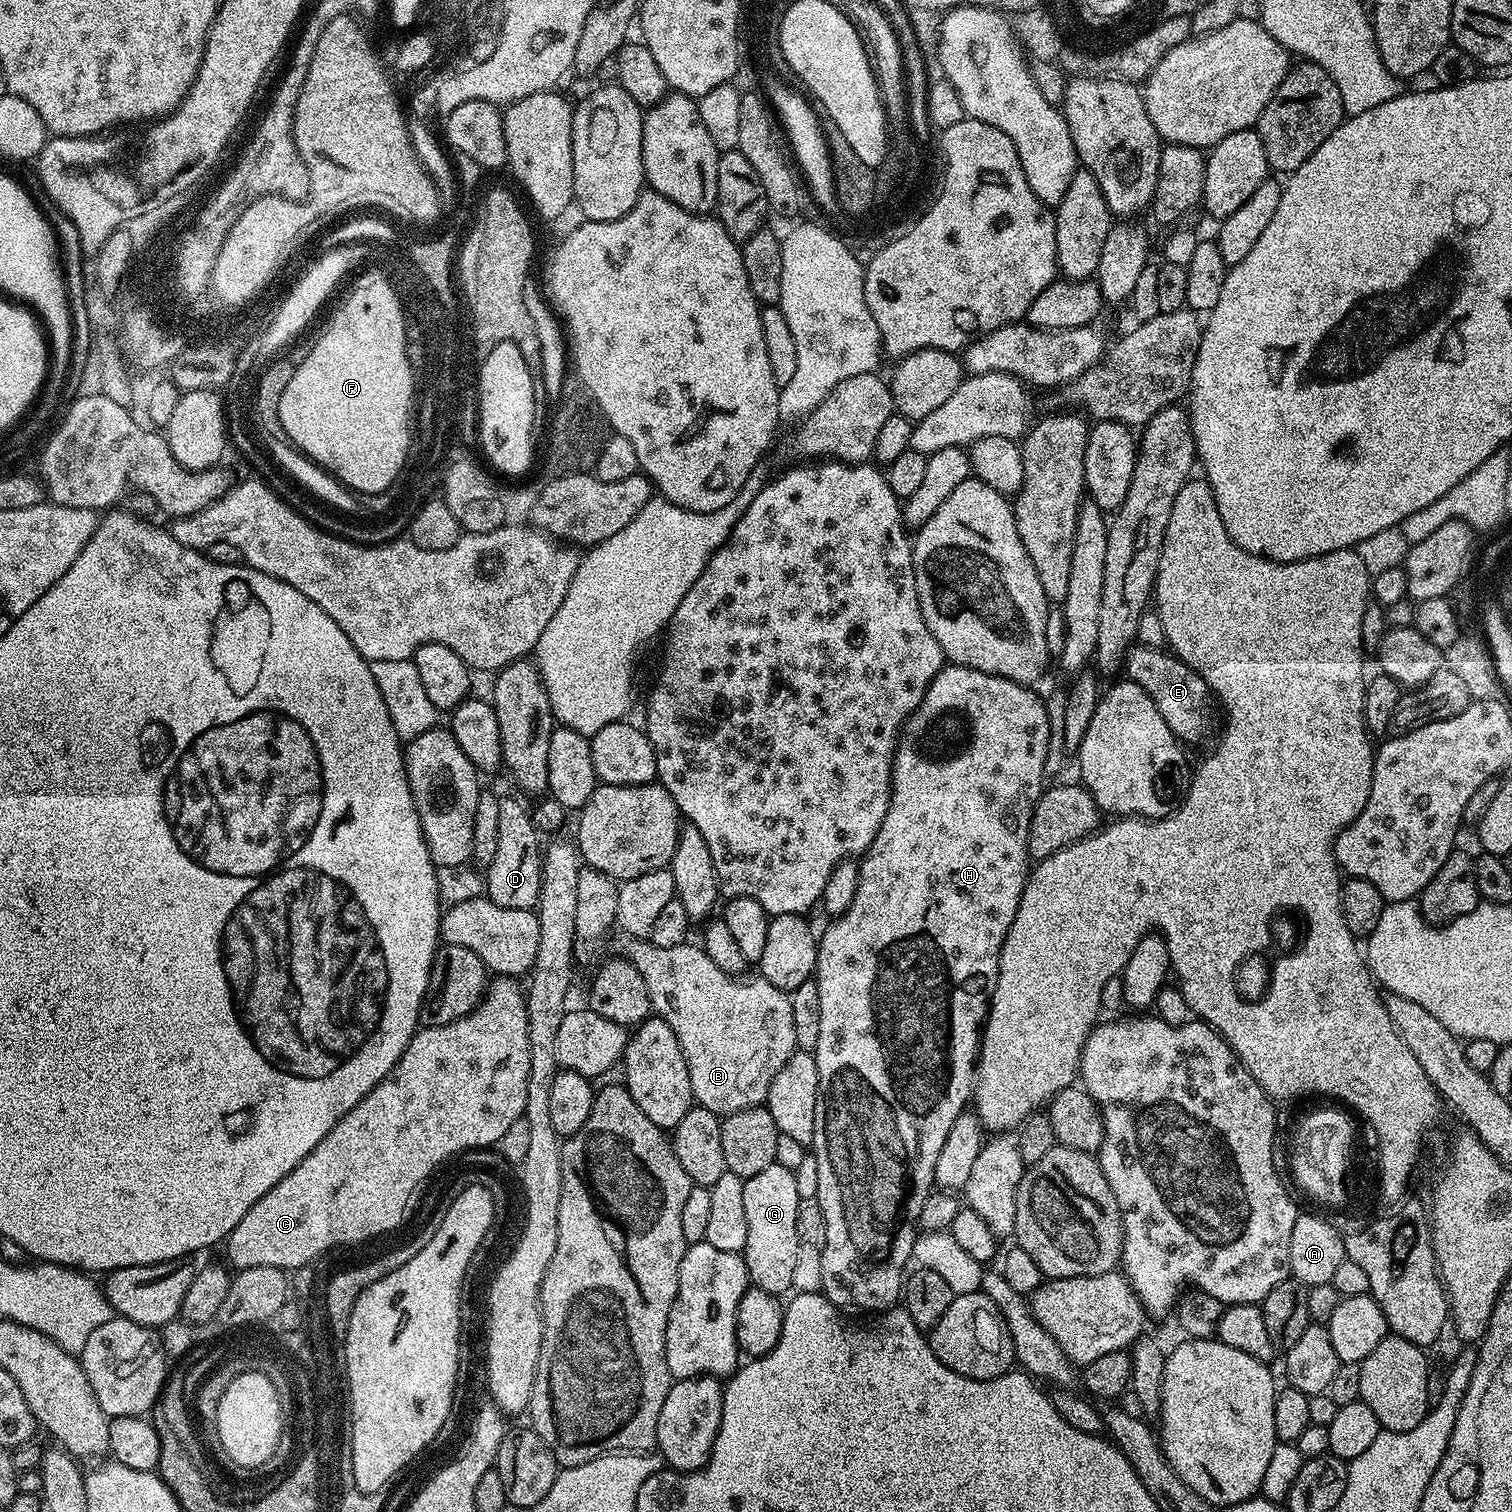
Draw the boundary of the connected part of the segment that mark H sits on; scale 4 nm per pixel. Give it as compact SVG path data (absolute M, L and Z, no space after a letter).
M961 664L940 669L940 673L928 683L924 702L911 717L906 735L916 740L916 732L924 728L924 720L932 720L932 716L936 716L936 712L944 712L944 708L968 708L968 712L972 712L972 748L968 748L964 756L948 760L948 764L928 764L928 759L911 746L901 743L897 747L896 756L892 759L892 801L874 842L859 861L858 894L854 894L854 902L850 902L848 909L831 921L832 925L825 930L824 936L822 932L818 940L814 979L821 999L822 1019L814 1055L820 1093L810 1148L816 1151L816 1200L824 1215L819 1287L822 1295L841 1310L861 1308L864 1312L880 1314L901 1299L906 1283L904 1267L913 1259L922 1206L934 1188L934 1166L938 1162L938 1154L942 1154L942 1142L946 1142L950 1126L954 1126L954 1122L969 1107L974 1092L978 1049L992 991L998 982L1002 942L1006 942L1010 922L1014 922L1014 914L1018 914L1018 902L1030 871L1028 827L1036 800L1046 784L1043 763L1050 738L1050 722L1045 701L1040 701L1032 691L1031 687L1013 680L964 668Z

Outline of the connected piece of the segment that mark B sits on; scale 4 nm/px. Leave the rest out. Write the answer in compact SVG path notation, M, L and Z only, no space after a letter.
M632 938L627 943L626 958L646 982L652 1012L674 1030L674 1038L678 1038L678 1046L682 1046L686 1070L690 1070L693 1101L721 1118L738 1110L761 1107L767 1101L778 1070L798 1051L791 995L778 990L778 986L770 986L770 982L762 978L744 980L748 978L737 978L733 973L718 970L699 943L669 948L654 946L647 938Z

